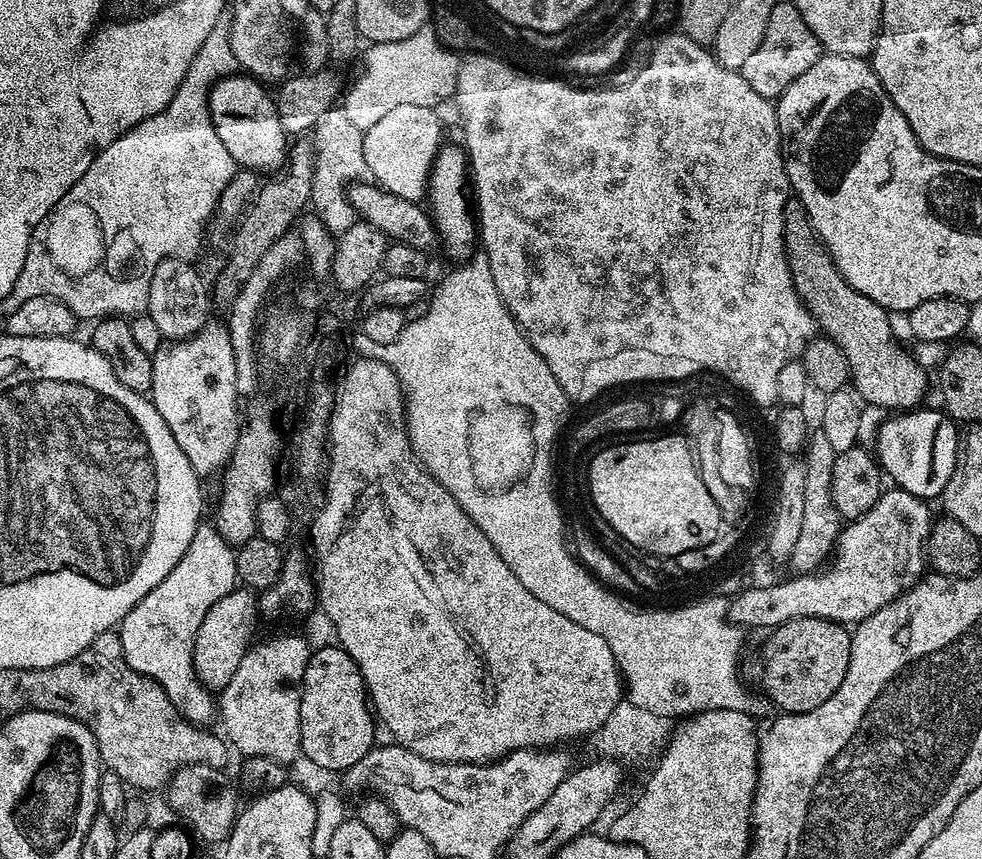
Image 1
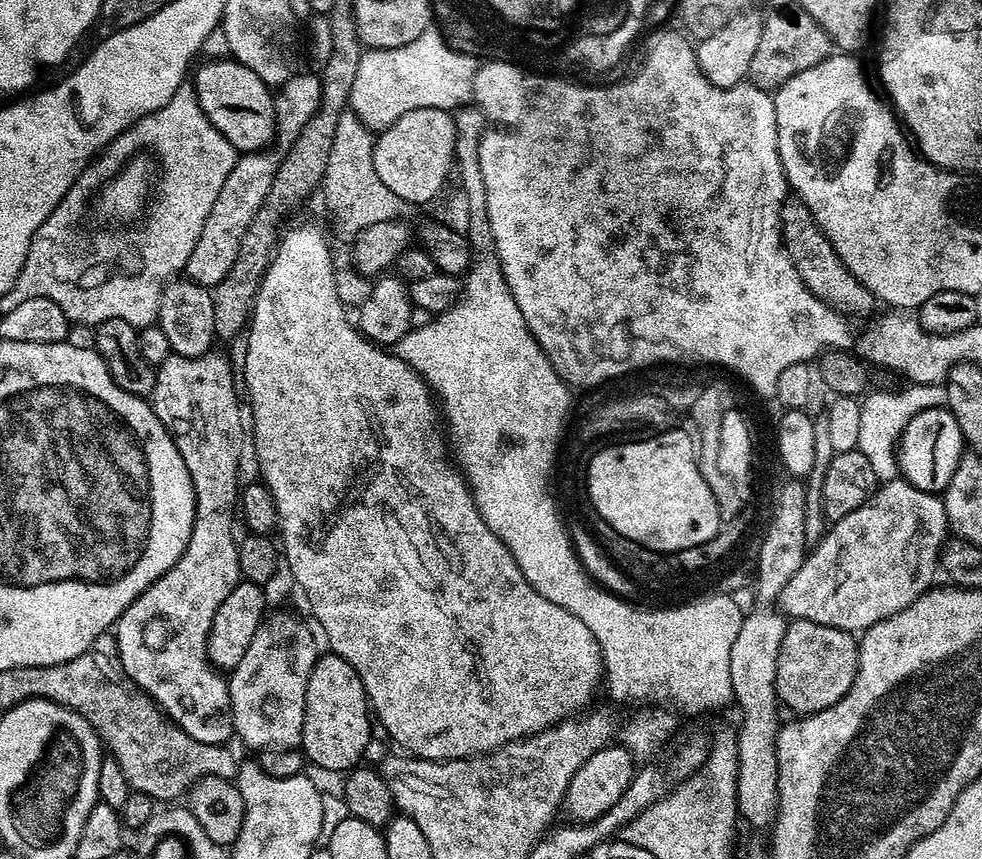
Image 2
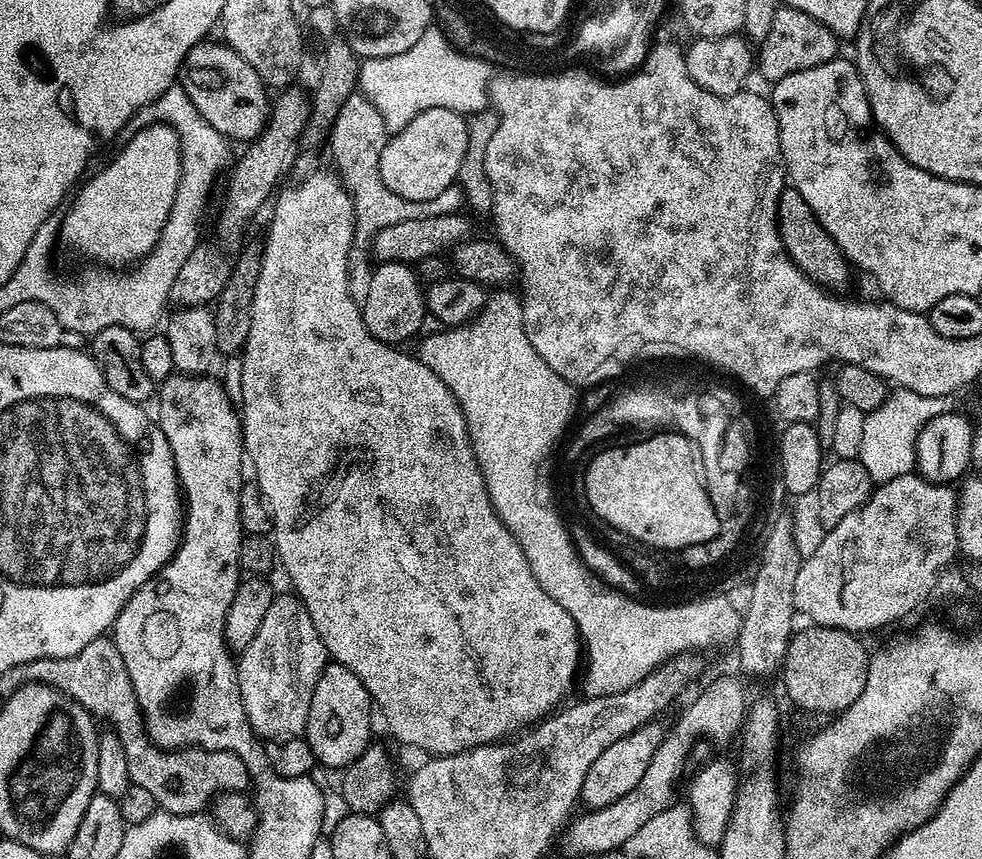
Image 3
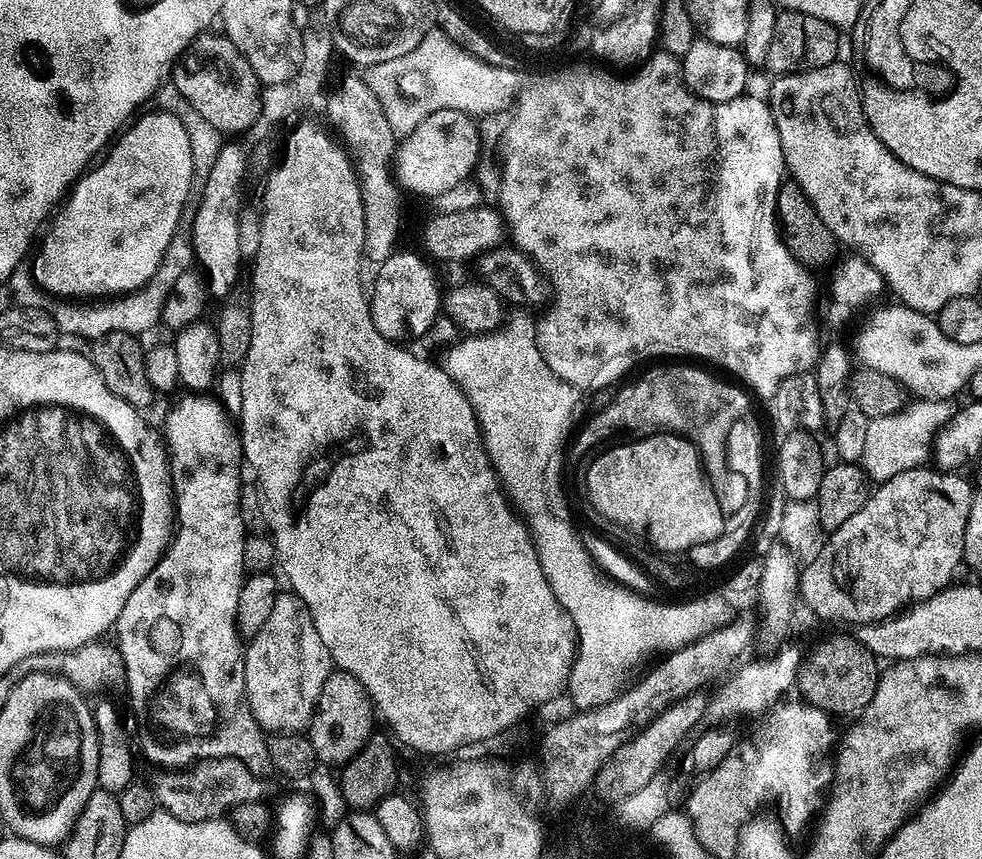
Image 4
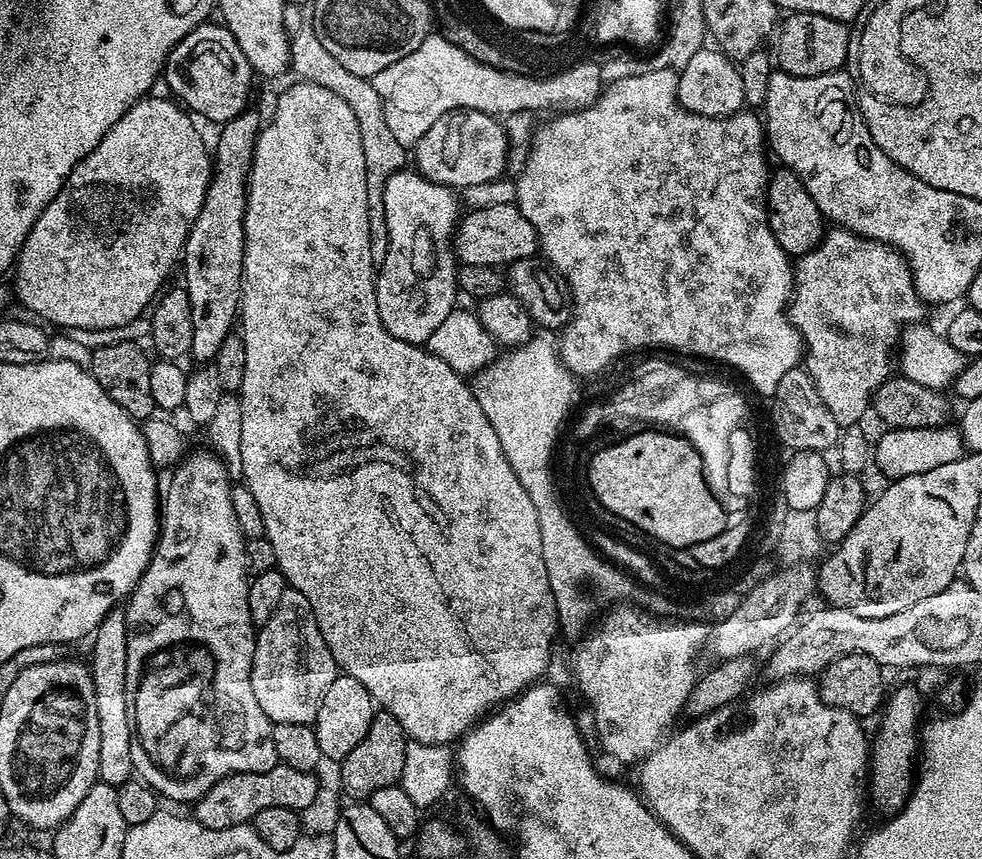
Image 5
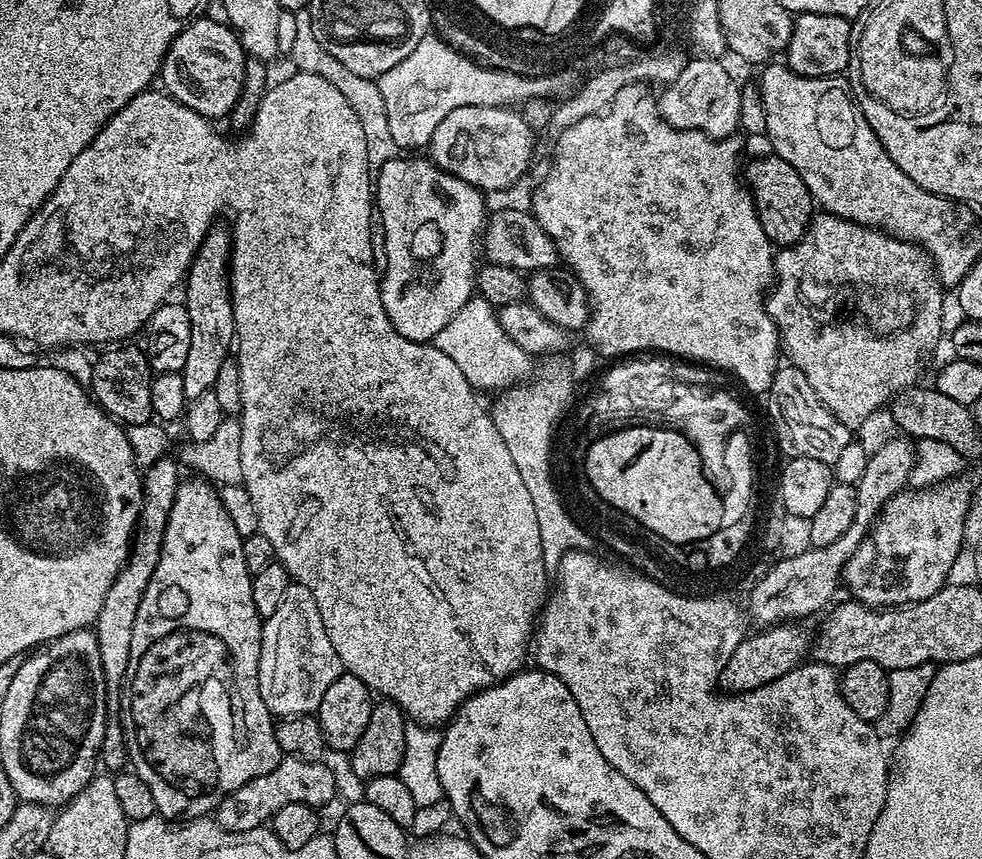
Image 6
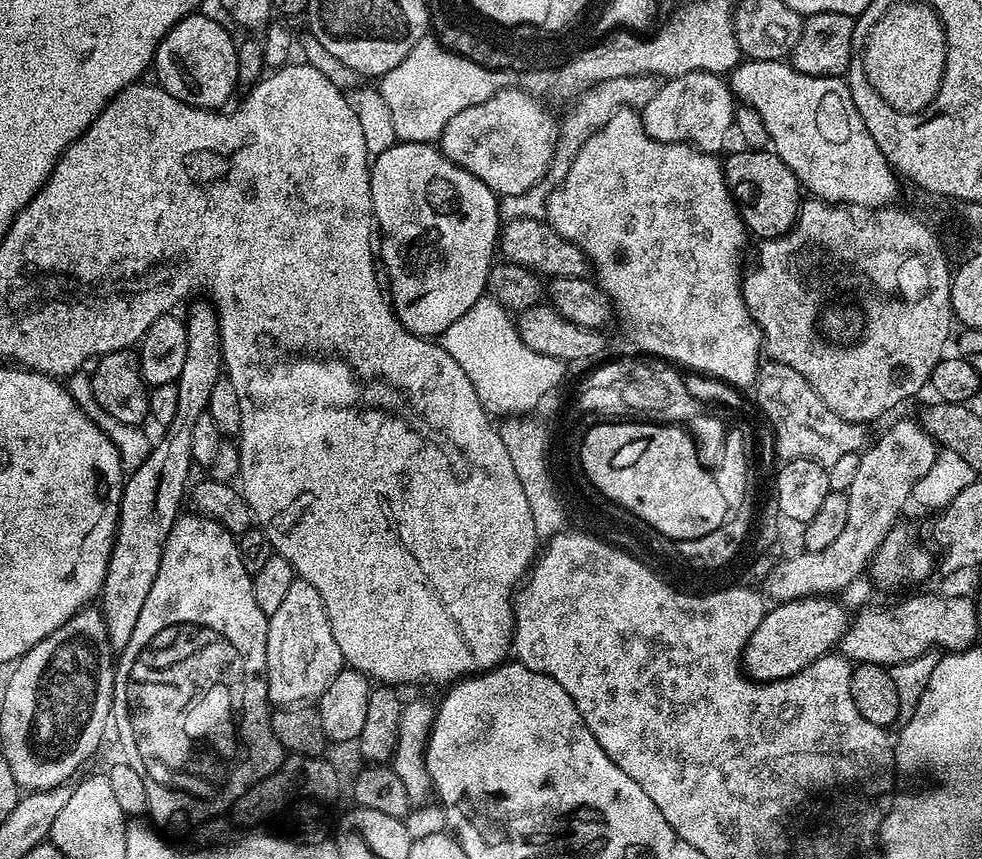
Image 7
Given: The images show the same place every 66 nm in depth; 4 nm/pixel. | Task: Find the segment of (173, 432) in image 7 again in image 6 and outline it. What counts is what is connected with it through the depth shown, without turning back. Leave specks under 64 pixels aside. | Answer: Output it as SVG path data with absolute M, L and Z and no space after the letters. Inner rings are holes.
M209 229L196 250L192 264L184 279L183 304L190 319L190 350L186 354L186 366L179 372L184 387L185 401L191 402L211 391L222 362L230 357L230 349L236 338L231 297L230 265L231 235L227 229ZM168 459L156 460L143 473L140 517L136 519L136 530L132 537L132 546L128 549L128 560L114 578L110 590L106 590L102 610L98 610L98 618L94 625L98 658L102 660L102 670L109 690L108 702L112 706L119 705L122 700L120 691L124 683L126 666L130 666L130 638L134 638L134 618L138 618L142 594L146 594L146 586L150 584L154 566L158 566L166 534L166 522L170 518L170 506L174 504L174 494L182 479L182 473L176 469L177 461Z

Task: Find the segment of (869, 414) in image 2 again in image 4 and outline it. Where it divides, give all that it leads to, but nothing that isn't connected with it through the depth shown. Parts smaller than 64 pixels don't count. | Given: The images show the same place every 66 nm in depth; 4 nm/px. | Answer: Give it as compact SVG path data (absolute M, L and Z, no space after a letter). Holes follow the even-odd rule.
M939 400L917 404L920 404L917 408L908 406L899 412L887 414L885 417L869 419L866 430L866 447L862 450L860 459L860 464L868 473L869 481L883 482L894 478L894 474L902 474L906 470L929 463L930 449L934 444L934 433L941 421L945 419L943 418L944 412L940 409L943 407Z

